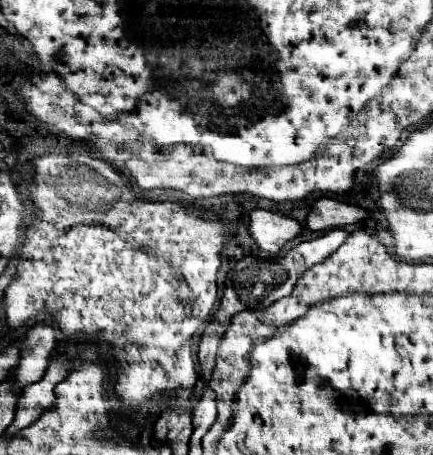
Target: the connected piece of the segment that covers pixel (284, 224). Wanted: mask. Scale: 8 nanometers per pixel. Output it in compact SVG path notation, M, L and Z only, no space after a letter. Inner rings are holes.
M254 209L250 213L248 229L260 249L276 255L288 241L294 241L300 235L302 225L296 219L286 217L282 213Z

